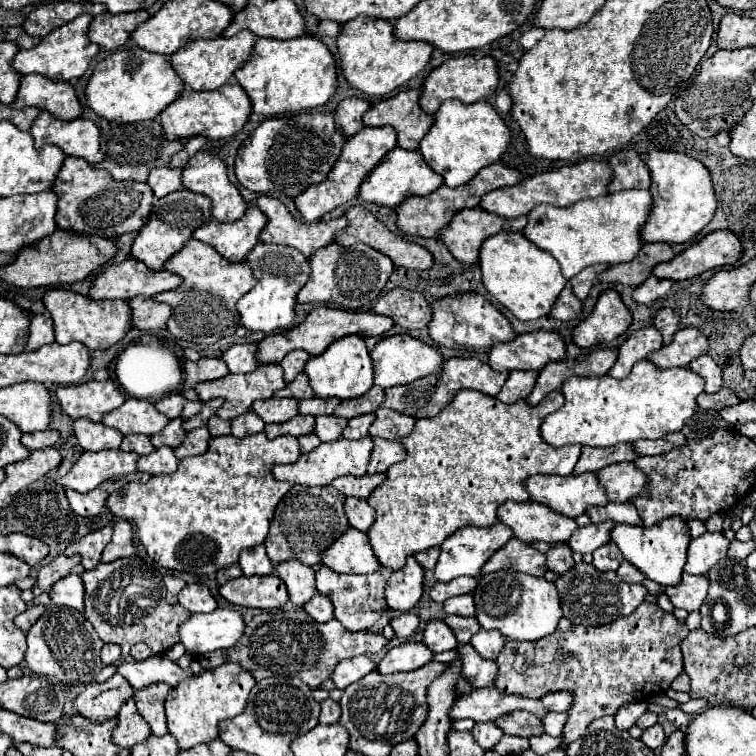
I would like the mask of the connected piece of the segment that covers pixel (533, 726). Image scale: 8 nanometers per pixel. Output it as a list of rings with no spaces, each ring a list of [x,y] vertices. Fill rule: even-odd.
[[[511,711],[507,715],[501,715],[495,721],[495,725],[501,727],[503,733],[517,737],[531,737],[543,733],[543,723],[535,715],[529,715],[527,711]]]

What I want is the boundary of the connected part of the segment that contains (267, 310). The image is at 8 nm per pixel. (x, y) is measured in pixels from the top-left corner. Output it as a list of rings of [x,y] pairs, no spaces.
[[[257,243],[245,257],[245,263],[251,267],[257,285],[237,301],[241,323],[251,331],[263,331],[263,333],[281,333],[289,329],[295,319],[297,293],[311,273],[307,257],[299,253],[295,247]]]

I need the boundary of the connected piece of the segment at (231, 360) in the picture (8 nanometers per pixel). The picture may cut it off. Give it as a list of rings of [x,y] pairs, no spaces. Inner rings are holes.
[[[255,343],[233,345],[221,353],[221,359],[225,361],[225,365],[231,373],[247,373],[247,371],[253,371],[257,367],[255,349],[257,349]]]

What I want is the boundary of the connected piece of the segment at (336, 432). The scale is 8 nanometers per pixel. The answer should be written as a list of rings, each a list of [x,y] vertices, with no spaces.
[[[315,417],[315,433],[321,441],[335,441],[341,437],[341,431],[347,427],[347,421],[341,417]]]

